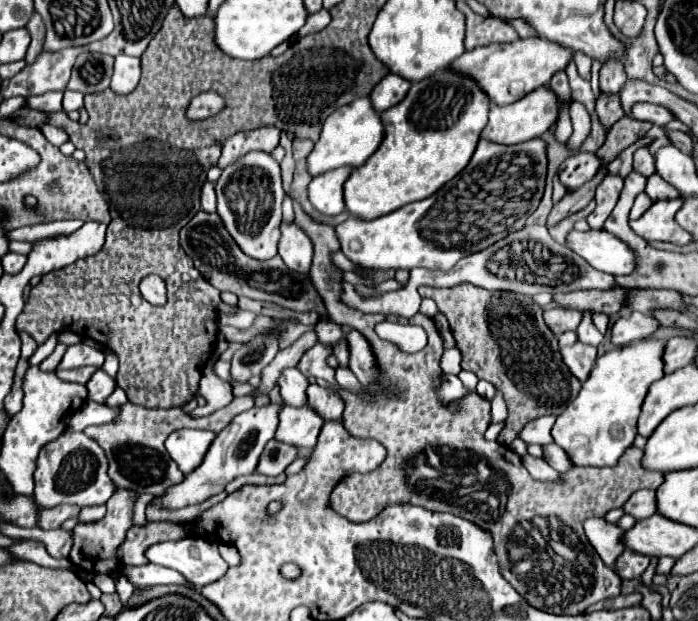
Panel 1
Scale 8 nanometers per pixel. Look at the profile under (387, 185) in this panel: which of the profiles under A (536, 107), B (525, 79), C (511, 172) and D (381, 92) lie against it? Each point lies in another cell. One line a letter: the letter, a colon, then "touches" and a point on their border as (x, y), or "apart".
A: touches (486, 122)
B: touches (471, 82)
C: touches (419, 199)
D: touches (399, 101)

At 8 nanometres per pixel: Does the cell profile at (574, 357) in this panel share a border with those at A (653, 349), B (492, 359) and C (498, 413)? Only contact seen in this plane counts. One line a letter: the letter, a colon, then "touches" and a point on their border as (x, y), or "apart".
A: touches (591, 369)
B: touches (568, 366)
C: apart

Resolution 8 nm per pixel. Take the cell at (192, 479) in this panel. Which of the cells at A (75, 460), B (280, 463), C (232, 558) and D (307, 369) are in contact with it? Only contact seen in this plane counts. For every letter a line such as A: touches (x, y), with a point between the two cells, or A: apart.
A: apart
B: touches (261, 453)
C: apart
D: apart

